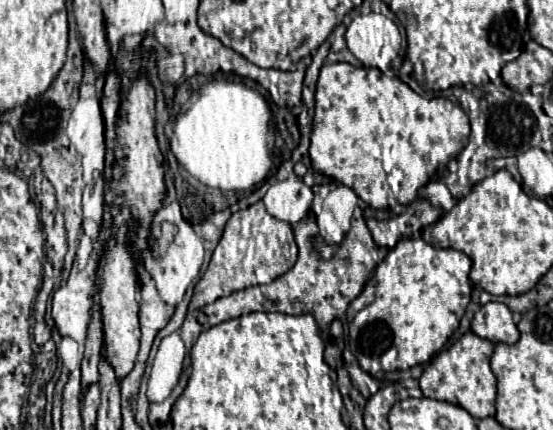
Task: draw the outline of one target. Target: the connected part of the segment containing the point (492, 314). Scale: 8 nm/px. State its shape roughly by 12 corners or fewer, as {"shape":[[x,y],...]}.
{"shape":[[505,303],[483,305],[471,331],[493,343],[515,343],[519,329]]}

